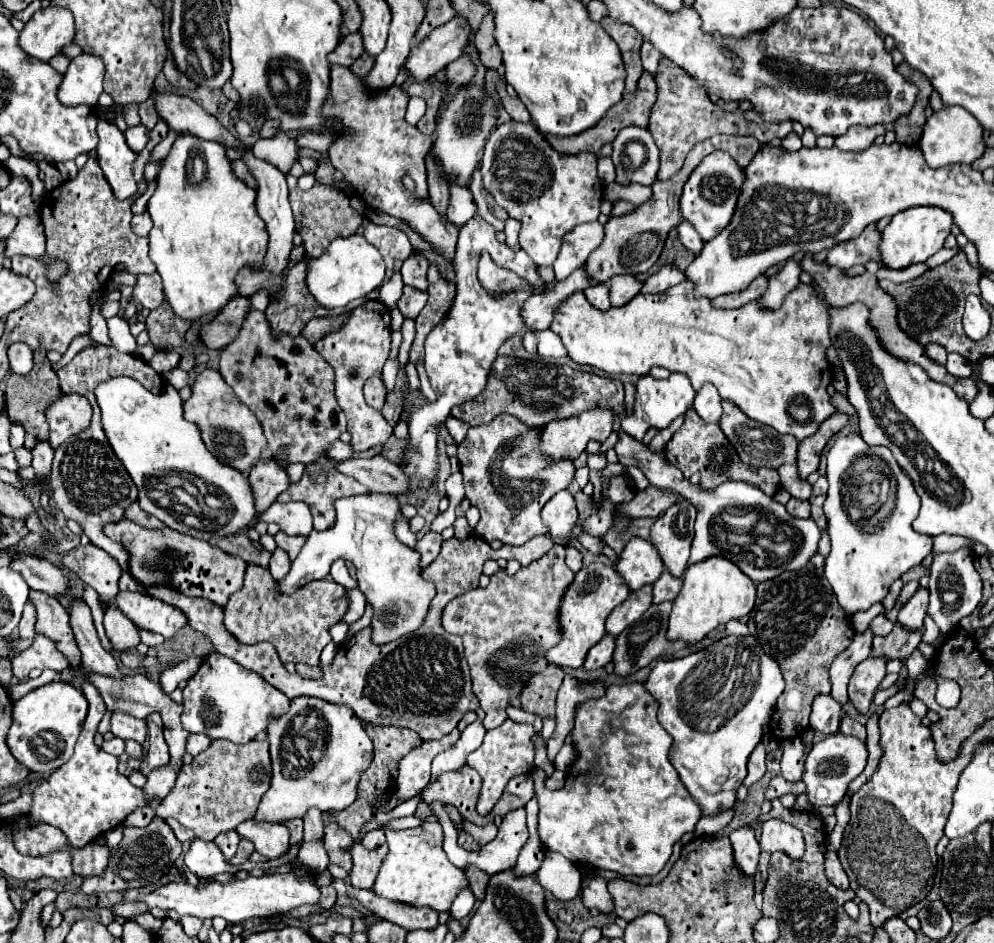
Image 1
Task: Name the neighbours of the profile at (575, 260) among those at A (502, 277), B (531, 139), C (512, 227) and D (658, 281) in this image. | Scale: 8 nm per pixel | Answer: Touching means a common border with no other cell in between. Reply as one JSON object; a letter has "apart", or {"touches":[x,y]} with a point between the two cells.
{"A":"apart","B":{"touches":[567,233]},"C":"apart","D":"apart"}

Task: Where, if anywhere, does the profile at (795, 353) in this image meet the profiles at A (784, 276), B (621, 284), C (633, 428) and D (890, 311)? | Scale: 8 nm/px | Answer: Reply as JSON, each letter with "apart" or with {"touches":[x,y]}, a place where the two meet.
{"A":{"touches":[781,303]},"B":{"touches":[627,301]},"C":{"touches":[688,379]},"D":{"touches":[826,300]}}

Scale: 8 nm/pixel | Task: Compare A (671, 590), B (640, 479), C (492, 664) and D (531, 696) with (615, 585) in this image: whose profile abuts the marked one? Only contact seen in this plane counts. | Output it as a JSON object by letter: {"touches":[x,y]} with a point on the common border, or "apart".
{"A":"apart","B":"apart","C":{"touches":[559,621]},"D":{"touches":[558,666]}}

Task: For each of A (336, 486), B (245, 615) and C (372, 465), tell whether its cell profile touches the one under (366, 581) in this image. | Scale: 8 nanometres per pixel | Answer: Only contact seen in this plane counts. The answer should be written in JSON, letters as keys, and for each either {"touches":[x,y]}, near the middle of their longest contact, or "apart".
{"A":{"touches":[334,508]},"B":{"touches":[299,587]},"C":{"touches":[384,492]}}

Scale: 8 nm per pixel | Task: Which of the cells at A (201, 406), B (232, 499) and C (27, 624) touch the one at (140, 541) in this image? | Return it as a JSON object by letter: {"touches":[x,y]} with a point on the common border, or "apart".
{"A":"apart","B":{"touches":[186,534]},"C":"apart"}

